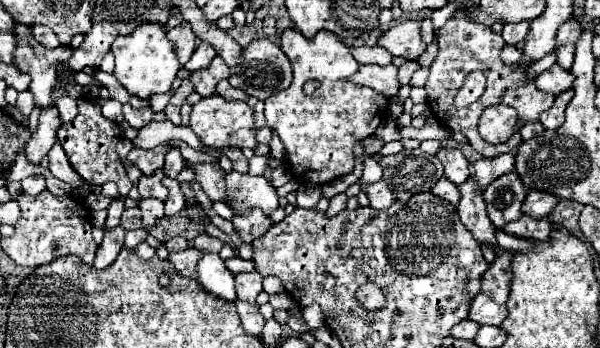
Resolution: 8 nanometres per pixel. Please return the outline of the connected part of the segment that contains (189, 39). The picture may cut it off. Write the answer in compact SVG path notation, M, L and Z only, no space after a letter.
M181 22L179 26L171 28L167 36L169 36L169 40L175 42L175 50L177 50L179 62L185 64L185 62L191 58L193 50L197 48L197 44L199 44L199 40L197 40L193 28L191 28L187 22Z

